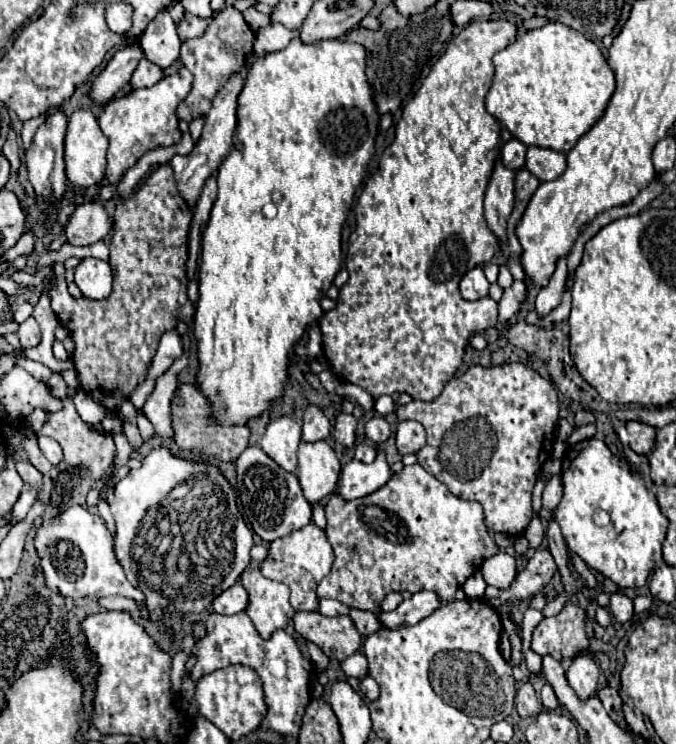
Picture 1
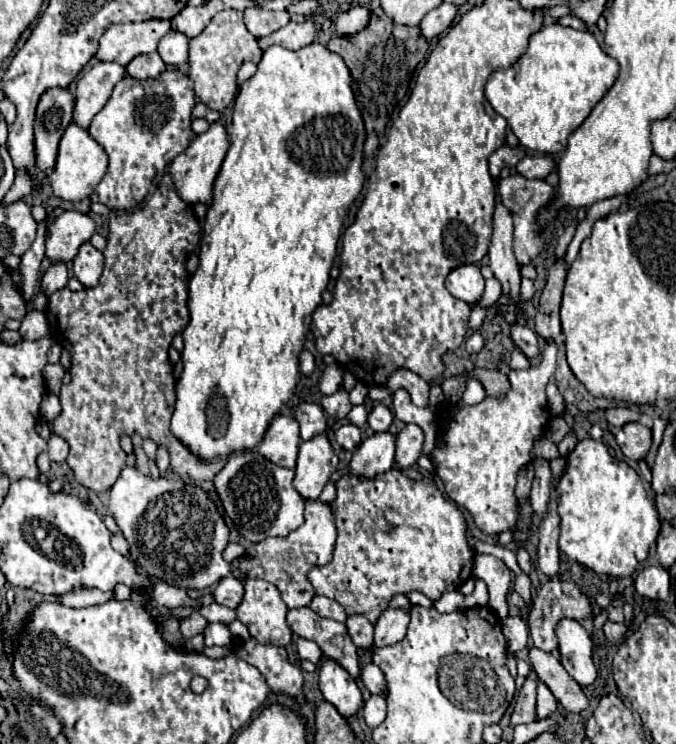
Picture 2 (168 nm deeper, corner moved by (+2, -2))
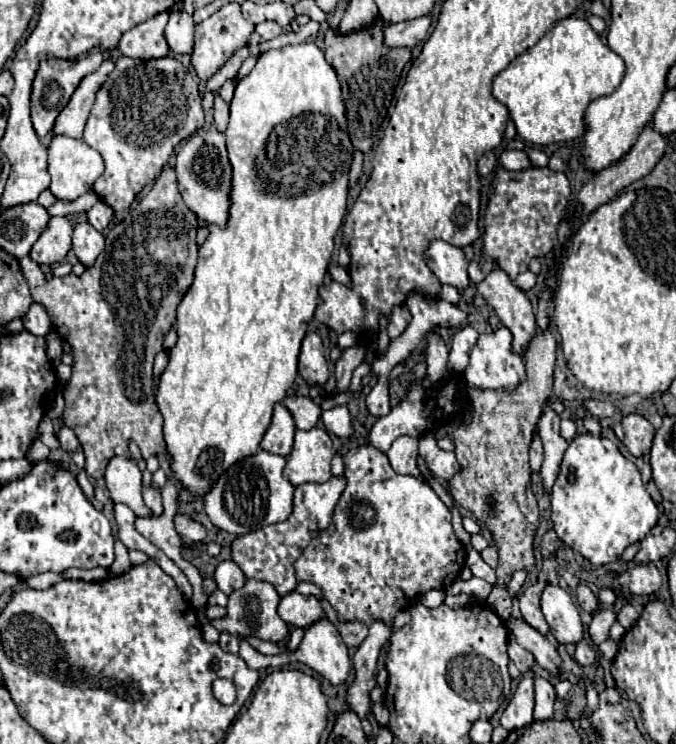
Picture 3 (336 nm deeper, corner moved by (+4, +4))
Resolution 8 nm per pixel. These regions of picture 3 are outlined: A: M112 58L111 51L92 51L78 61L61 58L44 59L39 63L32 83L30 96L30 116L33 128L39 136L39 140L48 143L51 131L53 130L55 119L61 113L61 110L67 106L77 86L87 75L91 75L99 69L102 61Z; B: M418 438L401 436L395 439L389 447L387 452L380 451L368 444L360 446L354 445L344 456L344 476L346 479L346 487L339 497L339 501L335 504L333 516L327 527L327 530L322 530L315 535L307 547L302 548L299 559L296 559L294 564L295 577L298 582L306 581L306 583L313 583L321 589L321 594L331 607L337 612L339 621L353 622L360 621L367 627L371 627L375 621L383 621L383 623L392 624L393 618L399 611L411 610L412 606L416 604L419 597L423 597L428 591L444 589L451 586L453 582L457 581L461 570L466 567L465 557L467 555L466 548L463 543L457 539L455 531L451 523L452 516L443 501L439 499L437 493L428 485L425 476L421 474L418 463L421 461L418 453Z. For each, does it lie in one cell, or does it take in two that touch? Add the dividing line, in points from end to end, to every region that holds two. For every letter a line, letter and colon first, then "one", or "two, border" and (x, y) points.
A: one
B: two, border (386, 452), (388, 463), (394, 470), (400, 474), (411, 474), (426, 483)

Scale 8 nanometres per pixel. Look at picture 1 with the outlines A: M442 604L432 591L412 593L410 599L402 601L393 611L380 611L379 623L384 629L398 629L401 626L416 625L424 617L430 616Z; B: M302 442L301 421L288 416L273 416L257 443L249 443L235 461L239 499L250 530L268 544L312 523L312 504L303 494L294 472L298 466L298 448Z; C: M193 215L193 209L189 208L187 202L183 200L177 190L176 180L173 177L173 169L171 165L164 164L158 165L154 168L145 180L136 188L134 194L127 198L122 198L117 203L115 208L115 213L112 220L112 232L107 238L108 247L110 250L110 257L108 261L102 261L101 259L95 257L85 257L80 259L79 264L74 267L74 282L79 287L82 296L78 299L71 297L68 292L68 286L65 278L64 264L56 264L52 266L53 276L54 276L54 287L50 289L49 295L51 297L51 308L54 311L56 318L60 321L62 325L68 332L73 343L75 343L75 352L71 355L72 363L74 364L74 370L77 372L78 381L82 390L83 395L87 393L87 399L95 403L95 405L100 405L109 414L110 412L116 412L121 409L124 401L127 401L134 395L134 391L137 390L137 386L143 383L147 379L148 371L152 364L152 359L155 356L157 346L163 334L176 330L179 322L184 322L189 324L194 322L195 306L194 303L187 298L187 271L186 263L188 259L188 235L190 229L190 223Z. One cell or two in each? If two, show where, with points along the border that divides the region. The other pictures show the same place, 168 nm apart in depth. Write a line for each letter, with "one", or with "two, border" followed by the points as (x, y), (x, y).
A: one
B: two, border (257, 443), (281, 467), (293, 472)
C: two, border (108, 261), (112, 273), (110, 293), (100, 299), (81, 296)

